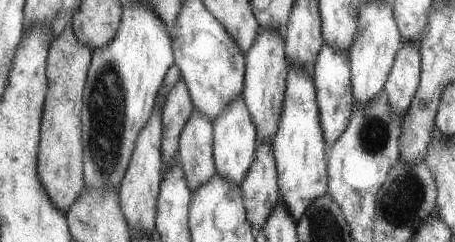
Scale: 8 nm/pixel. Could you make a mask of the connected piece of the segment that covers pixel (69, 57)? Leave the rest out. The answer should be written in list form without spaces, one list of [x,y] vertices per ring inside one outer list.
[[[72,24],[50,45],[47,58],[47,93],[40,125],[37,175],[47,195],[55,205],[67,213],[83,189],[83,140],[81,139],[82,93],[87,70],[91,63],[91,49],[81,45],[73,33]]]

